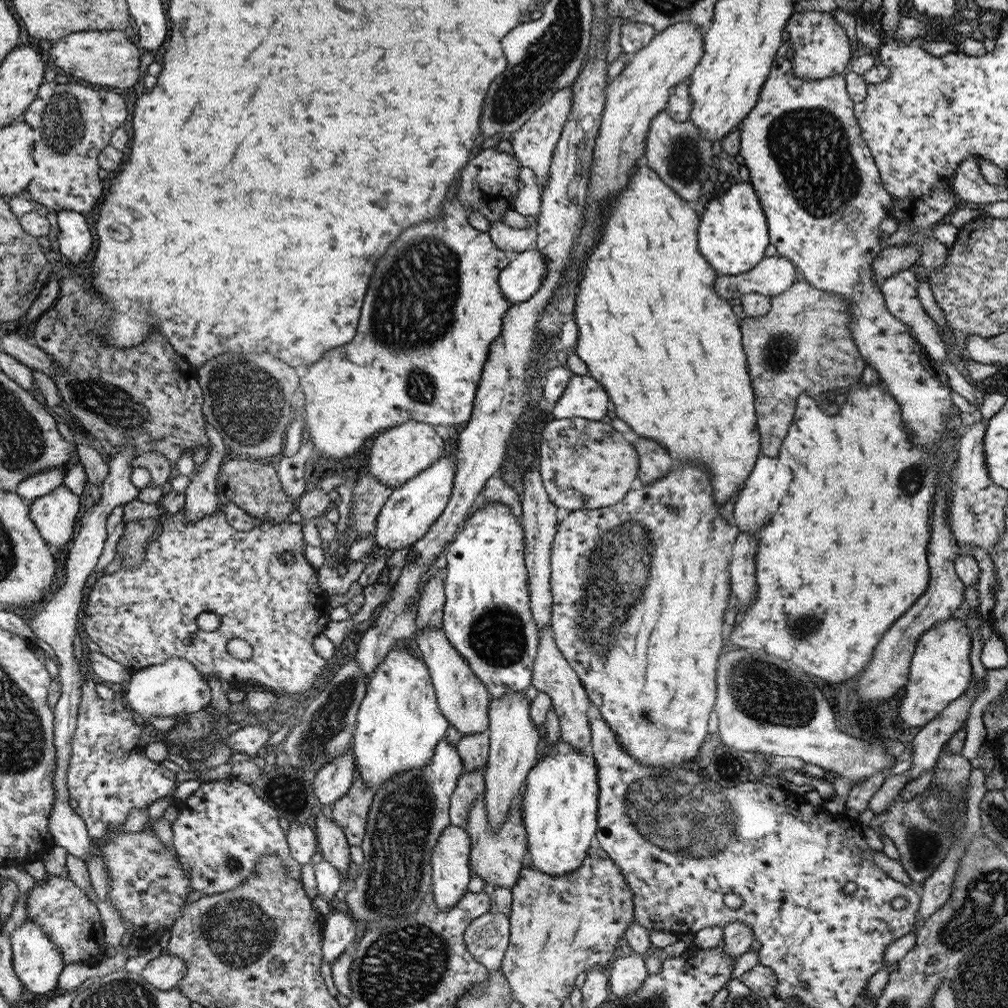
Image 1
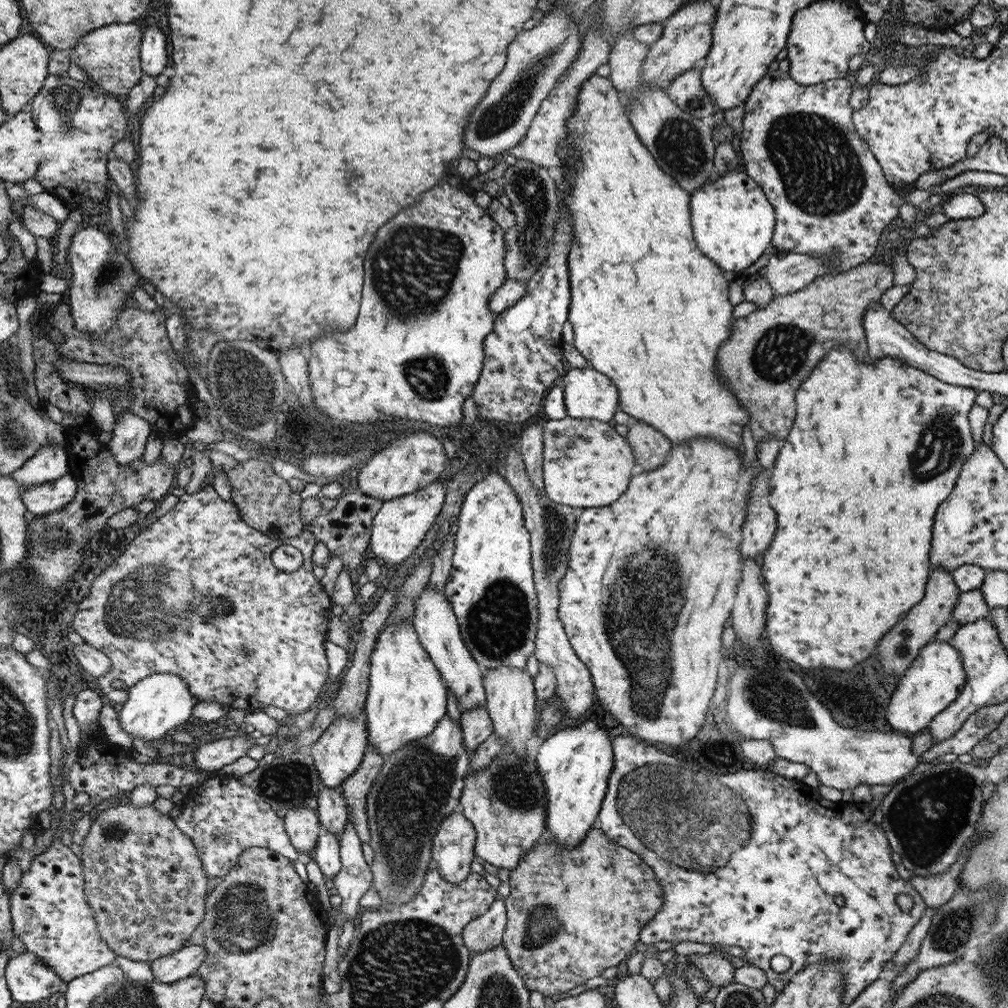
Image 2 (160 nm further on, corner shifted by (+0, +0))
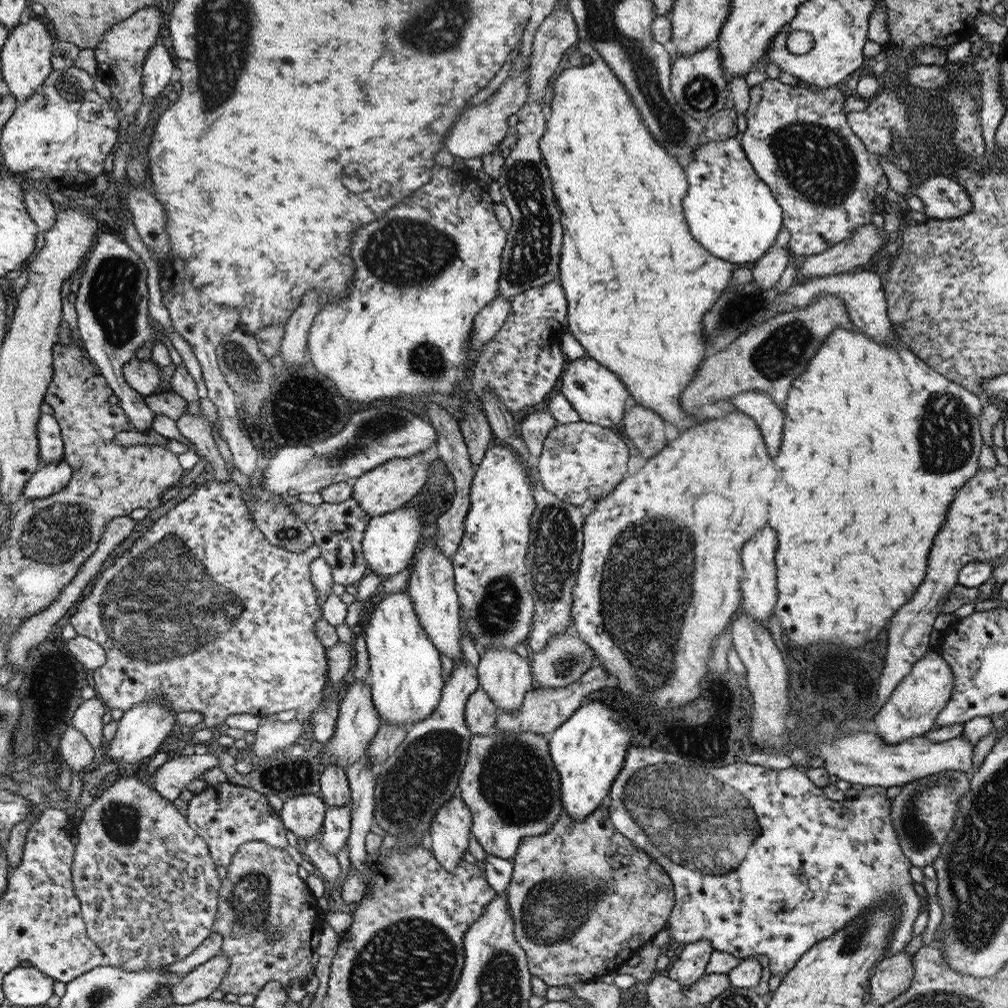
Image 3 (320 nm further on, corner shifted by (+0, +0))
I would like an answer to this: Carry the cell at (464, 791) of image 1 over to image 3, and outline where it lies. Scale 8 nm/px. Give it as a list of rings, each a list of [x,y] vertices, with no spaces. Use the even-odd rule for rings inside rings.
[[[596,664],[595,667],[588,669],[576,682],[564,688],[540,687],[536,686],[526,697],[523,704],[515,711],[503,711],[498,709],[498,721],[494,728],[499,731],[525,731],[540,730],[540,734],[552,734],[559,726],[574,714],[585,702],[586,696],[590,692],[596,692],[603,686],[611,685],[609,672],[605,668]]]

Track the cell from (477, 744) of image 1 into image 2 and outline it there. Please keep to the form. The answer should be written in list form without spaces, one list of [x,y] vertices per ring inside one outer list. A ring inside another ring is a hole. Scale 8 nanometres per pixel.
[[[484,705],[461,713],[459,722],[468,751],[476,750],[495,730],[491,714]]]

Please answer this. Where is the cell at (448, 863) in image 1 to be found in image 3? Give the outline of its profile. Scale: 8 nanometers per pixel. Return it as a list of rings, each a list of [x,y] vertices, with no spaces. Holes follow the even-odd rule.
[[[458,796],[446,802],[431,822],[429,833],[432,846],[430,846],[430,851],[449,871],[456,868],[458,861],[463,859],[466,848],[468,848],[473,819],[470,811],[467,804]]]

